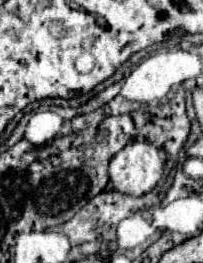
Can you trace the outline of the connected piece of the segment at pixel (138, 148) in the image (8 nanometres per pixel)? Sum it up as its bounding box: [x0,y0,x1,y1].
[109,140,166,196]

